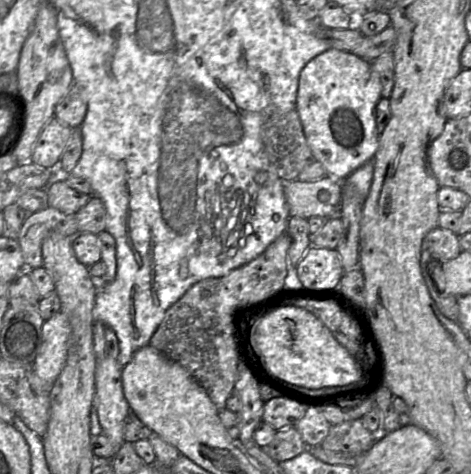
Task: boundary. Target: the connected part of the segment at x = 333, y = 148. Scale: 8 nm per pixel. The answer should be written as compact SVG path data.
M329 48L312 58L301 70L296 99L298 112L306 142L316 161L320 162L326 174L337 181L344 181L357 168L373 161L379 146L376 129L375 108L381 99L382 84L371 61L356 54Z

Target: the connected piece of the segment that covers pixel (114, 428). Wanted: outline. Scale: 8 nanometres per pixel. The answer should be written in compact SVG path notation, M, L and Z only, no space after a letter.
M105 357L97 361L95 370L93 408L96 410L102 434L116 447L116 453L124 442L124 421L131 412L123 393L122 369L123 366L117 359Z

